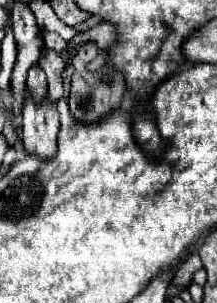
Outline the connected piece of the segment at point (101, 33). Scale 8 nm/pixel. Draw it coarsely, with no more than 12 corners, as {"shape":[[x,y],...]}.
{"shape":[[110,22],[98,24],[68,44],[70,56],[84,40],[94,40],[100,50],[116,44],[118,28]]}

